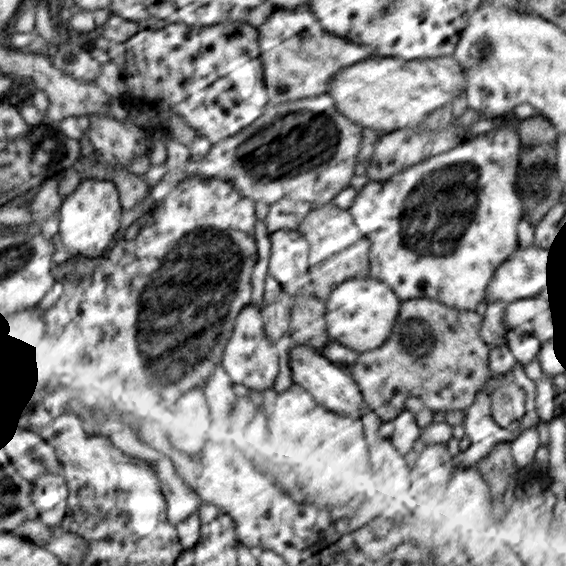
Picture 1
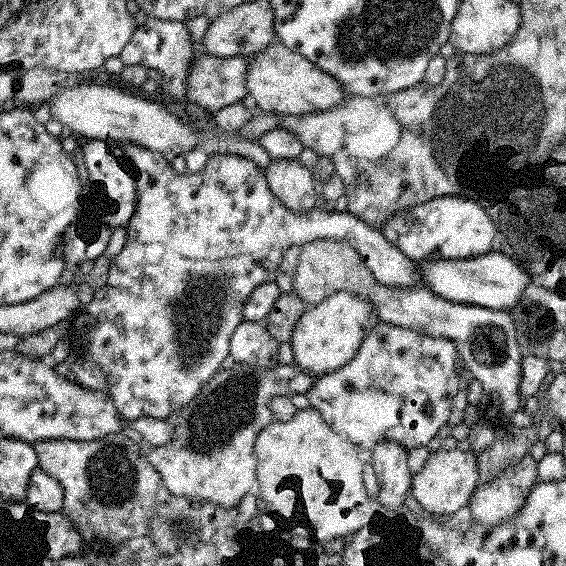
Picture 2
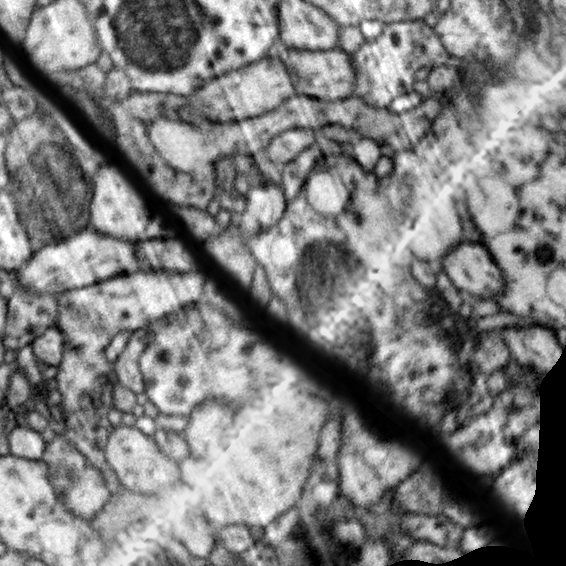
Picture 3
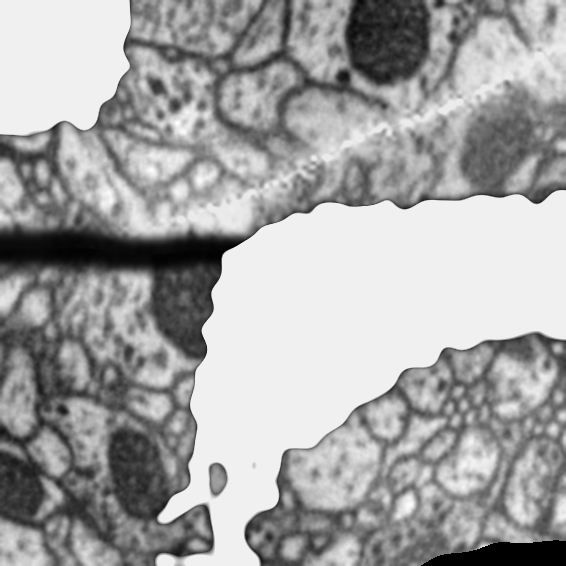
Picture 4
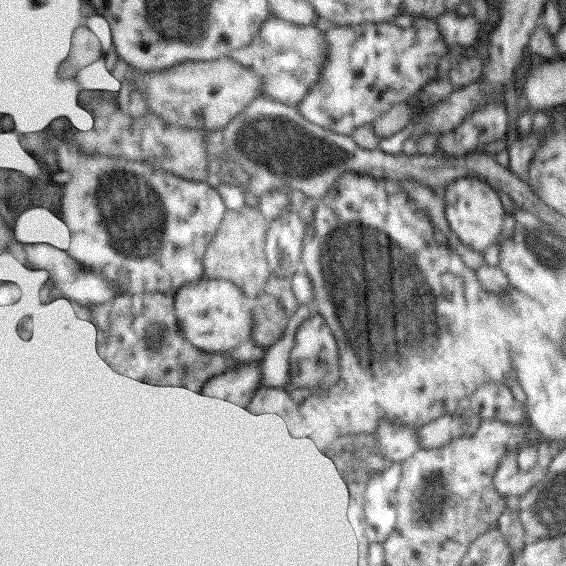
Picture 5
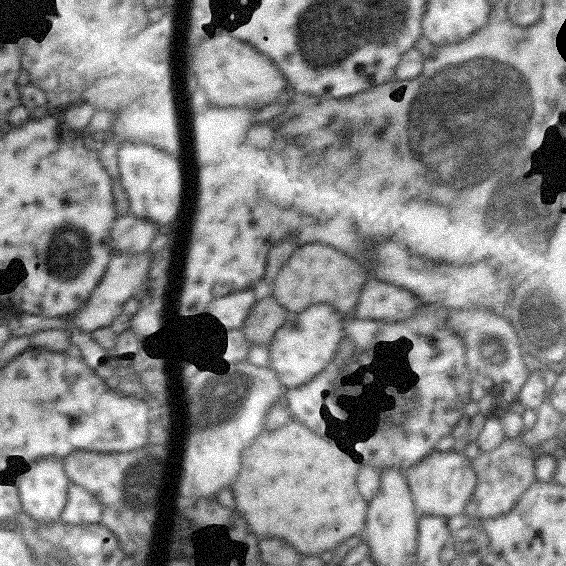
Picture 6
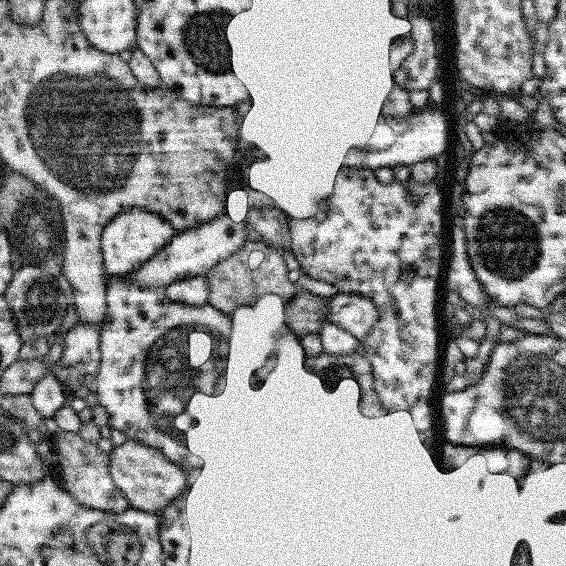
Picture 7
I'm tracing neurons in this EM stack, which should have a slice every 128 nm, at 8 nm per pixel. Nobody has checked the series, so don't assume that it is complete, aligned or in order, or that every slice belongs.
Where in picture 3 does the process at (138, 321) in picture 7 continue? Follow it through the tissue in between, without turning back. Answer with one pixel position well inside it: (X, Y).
(192, 357)

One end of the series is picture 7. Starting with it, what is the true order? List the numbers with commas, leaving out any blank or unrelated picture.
7, 6, 2, 3, 4, 5, 1

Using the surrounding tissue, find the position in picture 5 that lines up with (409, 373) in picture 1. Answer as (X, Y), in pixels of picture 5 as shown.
(158, 372)

